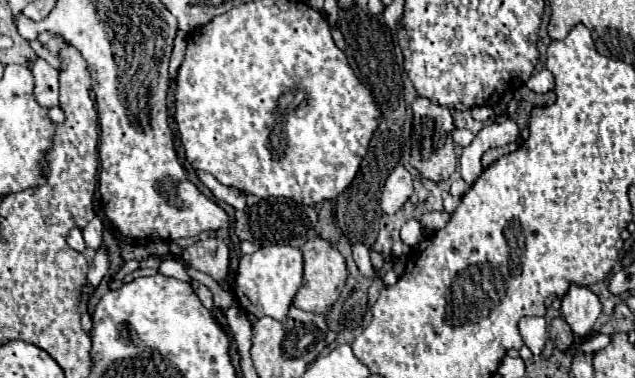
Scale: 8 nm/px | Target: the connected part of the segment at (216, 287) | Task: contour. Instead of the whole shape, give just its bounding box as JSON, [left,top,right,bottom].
[187,267,237,311]

